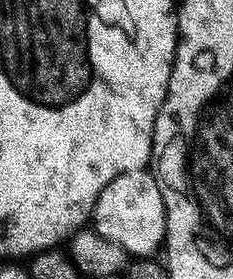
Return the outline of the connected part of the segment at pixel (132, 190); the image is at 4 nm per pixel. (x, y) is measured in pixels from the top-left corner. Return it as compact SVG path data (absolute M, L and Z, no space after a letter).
M146 168L128 170L112 178L112 182L100 190L100 198L94 207L92 227L104 238L120 245L131 257L153 257L157 253L154 251L157 248L159 251L166 242L166 207L153 171Z

